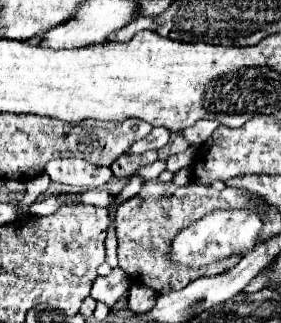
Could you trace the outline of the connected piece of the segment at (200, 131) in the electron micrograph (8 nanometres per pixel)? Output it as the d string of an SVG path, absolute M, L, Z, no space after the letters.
M198 120L194 126L186 128L186 130L182 132L182 136L184 136L192 146L202 146L218 126L220 126L220 124L218 124L216 120Z

